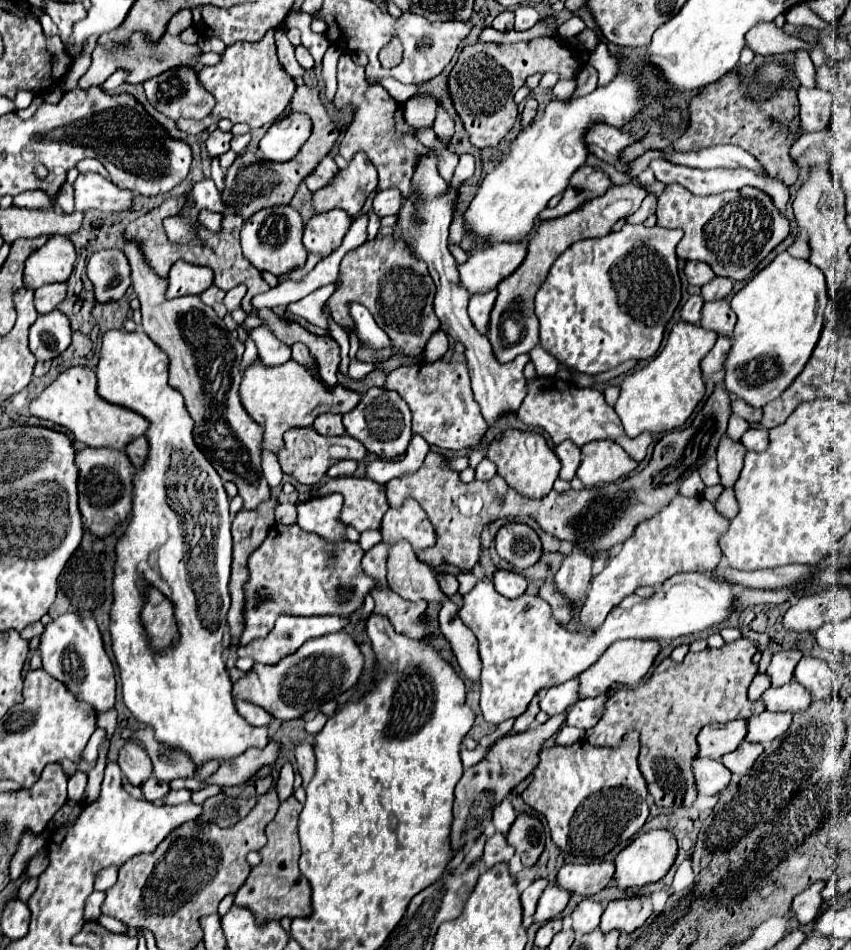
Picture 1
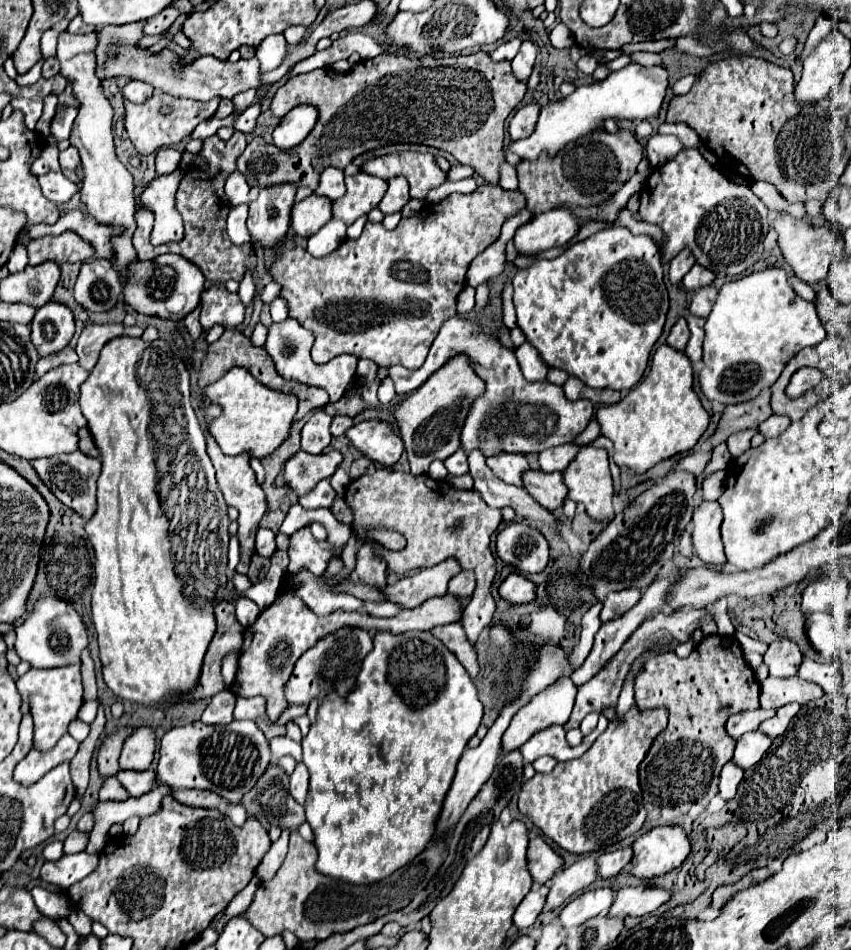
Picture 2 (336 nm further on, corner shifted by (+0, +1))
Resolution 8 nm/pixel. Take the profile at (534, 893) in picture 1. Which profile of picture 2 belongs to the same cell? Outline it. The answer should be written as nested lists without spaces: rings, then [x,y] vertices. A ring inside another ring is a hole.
[[[537,885],[533,887],[525,899],[521,901],[521,905],[517,907],[515,915],[513,915],[513,923],[519,927],[519,929],[527,929],[535,923],[535,919],[539,917],[543,905],[545,905],[545,897],[549,893],[549,887],[547,885]]]

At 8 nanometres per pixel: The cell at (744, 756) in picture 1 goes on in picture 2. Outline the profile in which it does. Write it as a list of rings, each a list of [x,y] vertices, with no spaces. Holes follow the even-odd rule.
[[[761,731],[745,733],[743,737],[737,739],[733,761],[741,769],[749,769],[751,765],[755,765],[765,755],[765,751],[769,749],[769,745],[771,745],[771,739],[765,733],[761,733]]]

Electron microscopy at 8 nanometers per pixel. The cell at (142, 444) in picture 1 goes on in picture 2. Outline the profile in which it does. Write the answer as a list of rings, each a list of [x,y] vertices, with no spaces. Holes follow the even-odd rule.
[[[83,427],[79,431],[79,449],[85,453],[85,455],[91,455],[91,457],[99,457],[101,453],[97,451],[97,445],[93,443],[93,435],[89,435],[87,427]]]

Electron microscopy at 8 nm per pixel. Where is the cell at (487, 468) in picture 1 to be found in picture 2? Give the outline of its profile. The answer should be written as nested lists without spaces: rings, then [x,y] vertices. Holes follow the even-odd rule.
[[[455,451],[451,457],[447,457],[443,463],[445,463],[445,467],[447,467],[447,471],[451,473],[451,475],[465,475],[467,473],[467,463],[465,463],[465,459],[467,459],[467,455],[465,455],[465,451]]]

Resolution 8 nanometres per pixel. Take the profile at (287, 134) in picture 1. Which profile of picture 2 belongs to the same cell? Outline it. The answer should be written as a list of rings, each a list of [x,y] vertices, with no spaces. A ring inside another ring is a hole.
[[[297,105],[293,107],[281,123],[273,131],[273,143],[279,149],[293,149],[297,147],[313,129],[317,121],[317,109],[313,105]]]

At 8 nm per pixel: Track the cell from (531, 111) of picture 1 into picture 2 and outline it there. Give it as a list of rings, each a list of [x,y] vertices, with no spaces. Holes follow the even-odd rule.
[[[527,103],[515,113],[515,117],[509,123],[509,135],[513,141],[523,139],[533,133],[537,117],[539,117],[539,109],[541,109],[539,103]]]

